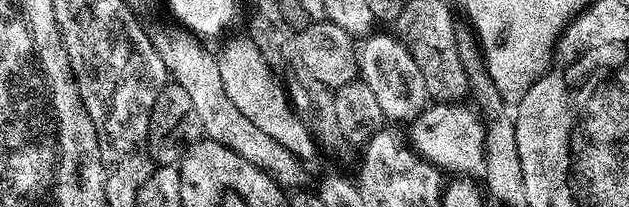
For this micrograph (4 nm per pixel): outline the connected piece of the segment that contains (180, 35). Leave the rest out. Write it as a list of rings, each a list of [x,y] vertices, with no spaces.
[[[162,18],[146,22],[144,31],[152,48],[156,50],[156,56],[164,60],[164,68],[173,85],[188,92],[188,100],[192,100],[192,108],[196,108],[196,117],[200,119],[203,135],[209,141],[236,152],[236,156],[266,174],[283,191],[301,191],[302,185],[310,178],[306,171],[307,163],[288,148],[284,148],[284,144],[260,132],[256,124],[252,124],[252,120],[248,120],[248,116],[244,116],[244,112],[240,112],[240,108],[236,108],[232,100],[228,100],[228,92],[224,92],[224,84],[220,80],[218,59],[198,43],[199,35],[183,28],[177,21],[165,22]]]

